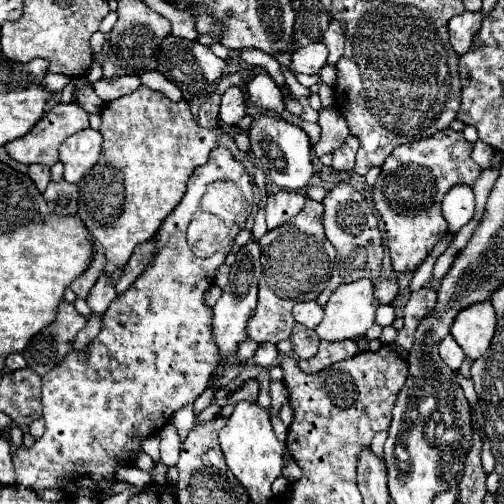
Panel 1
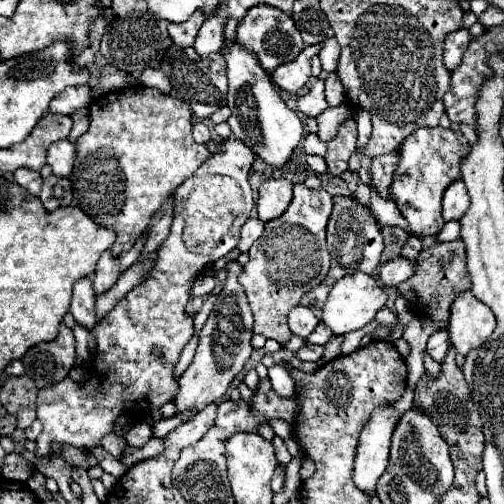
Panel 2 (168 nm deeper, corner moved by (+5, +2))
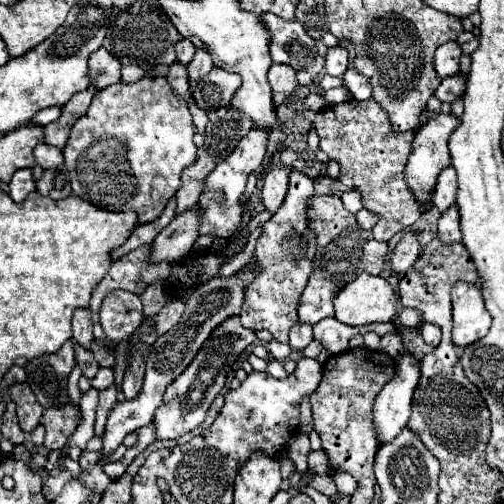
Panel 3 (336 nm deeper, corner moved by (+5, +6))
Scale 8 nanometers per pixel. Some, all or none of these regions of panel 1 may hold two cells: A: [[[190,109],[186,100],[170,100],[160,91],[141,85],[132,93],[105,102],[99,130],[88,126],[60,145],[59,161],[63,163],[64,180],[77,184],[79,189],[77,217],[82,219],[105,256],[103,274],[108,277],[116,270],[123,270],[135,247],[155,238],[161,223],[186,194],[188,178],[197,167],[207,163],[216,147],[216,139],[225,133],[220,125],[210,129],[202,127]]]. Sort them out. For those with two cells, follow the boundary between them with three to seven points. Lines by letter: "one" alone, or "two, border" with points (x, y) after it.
A: two, border (99, 130), (102, 135), (101, 154), (77, 184)

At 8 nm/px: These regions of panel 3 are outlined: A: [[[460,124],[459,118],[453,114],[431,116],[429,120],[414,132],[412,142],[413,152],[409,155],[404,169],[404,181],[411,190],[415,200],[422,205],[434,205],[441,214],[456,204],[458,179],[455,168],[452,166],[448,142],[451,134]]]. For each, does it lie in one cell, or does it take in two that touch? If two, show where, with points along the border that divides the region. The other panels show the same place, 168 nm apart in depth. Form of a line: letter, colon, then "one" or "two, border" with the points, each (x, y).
A: two, border (451, 166), (448, 165), (436, 178), (430, 200), (431, 204)

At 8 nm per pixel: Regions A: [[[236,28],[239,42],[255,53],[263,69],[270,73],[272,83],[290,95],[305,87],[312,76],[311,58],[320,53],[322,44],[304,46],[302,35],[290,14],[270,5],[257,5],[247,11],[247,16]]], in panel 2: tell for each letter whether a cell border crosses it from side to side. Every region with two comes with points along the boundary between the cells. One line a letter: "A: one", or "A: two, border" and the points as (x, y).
A: two, border (304, 46), (302, 51), (293, 60), (279, 65), (270, 73)

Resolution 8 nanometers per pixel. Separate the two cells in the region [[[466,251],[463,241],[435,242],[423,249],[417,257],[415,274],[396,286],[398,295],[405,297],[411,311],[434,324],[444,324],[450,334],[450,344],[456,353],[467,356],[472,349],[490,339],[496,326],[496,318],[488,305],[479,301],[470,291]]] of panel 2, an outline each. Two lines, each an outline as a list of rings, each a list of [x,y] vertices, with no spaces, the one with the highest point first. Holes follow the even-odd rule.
[[[463,241],[435,242],[423,249],[417,257],[415,274],[396,286],[398,295],[405,297],[411,311],[434,324],[449,324],[450,308],[453,300],[463,291],[472,287],[466,262],[466,251]]]
[[[470,290],[463,291],[453,300],[446,329],[456,353],[467,356],[472,349],[483,345],[490,339],[495,326],[493,311],[474,297]]]

